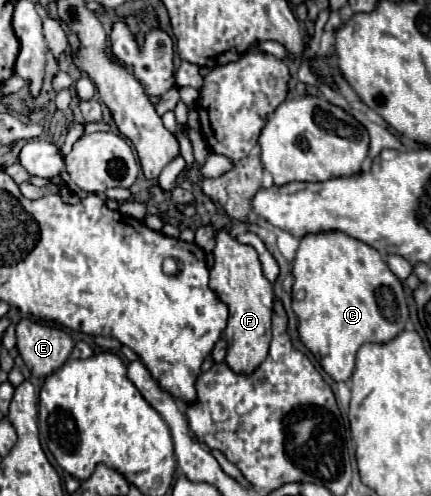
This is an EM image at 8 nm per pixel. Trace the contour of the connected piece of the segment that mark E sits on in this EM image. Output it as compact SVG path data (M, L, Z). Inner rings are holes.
M21 319L17 325L17 349L33 377L55 373L71 355L73 339L59 327Z

